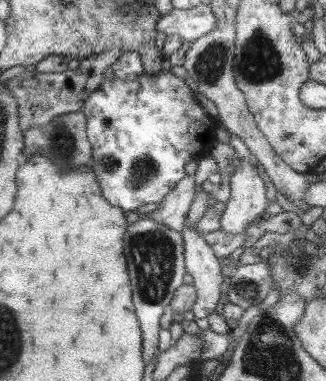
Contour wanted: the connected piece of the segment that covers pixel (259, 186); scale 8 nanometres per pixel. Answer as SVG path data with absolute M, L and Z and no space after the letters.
M240 159L237 170L228 179L229 198L224 203L224 212L219 219L219 229L227 236L244 232L255 216L259 216L268 206L265 198L265 184L255 166Z

